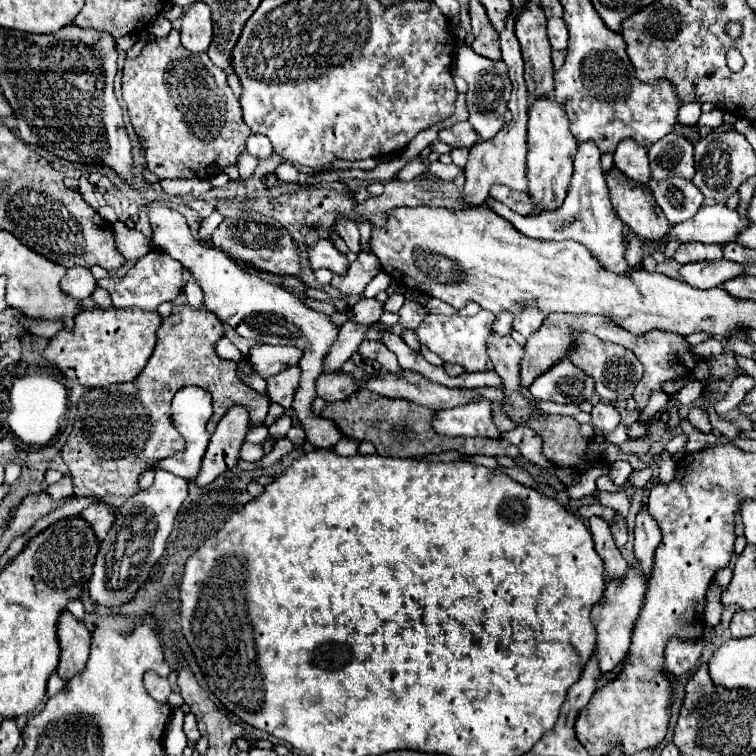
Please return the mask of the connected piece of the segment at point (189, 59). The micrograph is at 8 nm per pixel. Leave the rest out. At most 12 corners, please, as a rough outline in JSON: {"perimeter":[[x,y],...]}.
{"perimeter":[[179,32],[121,72],[147,168],[211,180],[251,136]]}

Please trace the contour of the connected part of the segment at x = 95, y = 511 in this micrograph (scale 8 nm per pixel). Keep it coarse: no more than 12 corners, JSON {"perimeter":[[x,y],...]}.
{"perimeter":[[107,504],[87,506],[79,516],[103,540],[115,520]]}

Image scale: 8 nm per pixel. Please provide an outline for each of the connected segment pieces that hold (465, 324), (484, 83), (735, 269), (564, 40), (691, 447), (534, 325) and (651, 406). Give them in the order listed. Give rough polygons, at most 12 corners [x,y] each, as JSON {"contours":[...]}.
{"contours":[[[495,314],[427,316],[415,332],[443,362],[489,372]],[[457,46],[453,76],[469,86],[469,124],[481,140],[503,126],[507,64]],[[731,260],[691,262],[679,280],[693,288],[721,286],[743,274]],[[549,18],[547,36],[553,50],[565,50],[569,34],[563,18]],[[687,419],[680,426],[688,437],[687,453],[694,453],[712,445],[726,444],[727,438],[712,433],[703,434]],[[525,308],[513,328],[529,338],[543,324],[539,310]],[[664,391],[652,392],[638,422],[651,419],[666,406],[669,395]]]}

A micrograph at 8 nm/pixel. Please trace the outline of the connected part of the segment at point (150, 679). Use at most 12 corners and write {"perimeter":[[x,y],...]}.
{"perimeter":[[151,670],[145,674],[149,696],[167,702],[171,694],[167,678]]}

